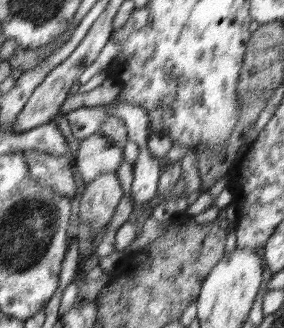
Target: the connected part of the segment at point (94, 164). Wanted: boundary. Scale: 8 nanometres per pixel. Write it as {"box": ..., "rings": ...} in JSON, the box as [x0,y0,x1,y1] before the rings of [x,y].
{"box":[75,134,124,186],"rings":[[[93,134],[80,143],[75,162],[81,186],[94,181],[101,173],[116,171],[124,160],[124,149],[114,146],[108,138]]]}

